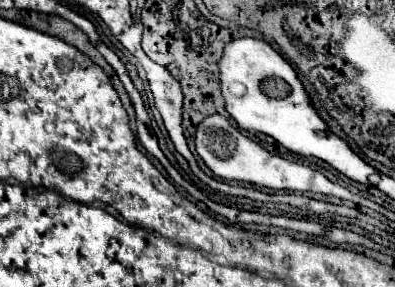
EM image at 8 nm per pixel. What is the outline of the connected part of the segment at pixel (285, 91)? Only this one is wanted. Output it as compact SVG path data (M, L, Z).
M243 37L231 41L223 51L219 71L225 109L241 129L271 135L291 153L317 157L353 181L369 183L371 173L377 175L377 169L353 153L341 137L335 135L335 139L331 139L331 131L311 105L309 93L297 77L297 71L263 39Z

